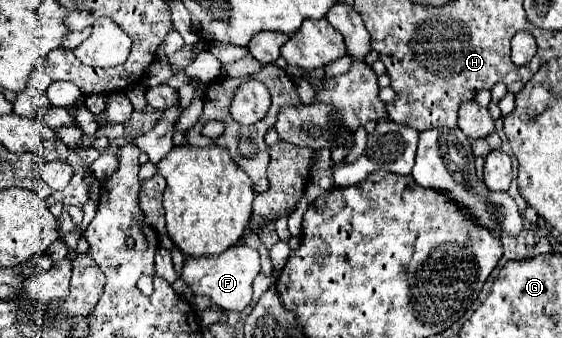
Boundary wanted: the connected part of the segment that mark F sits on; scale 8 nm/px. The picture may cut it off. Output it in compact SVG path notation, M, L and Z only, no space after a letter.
M237 243L221 255L187 257L181 279L191 285L195 295L209 297L223 311L243 311L251 303L251 283L259 275L259 253L245 243Z

